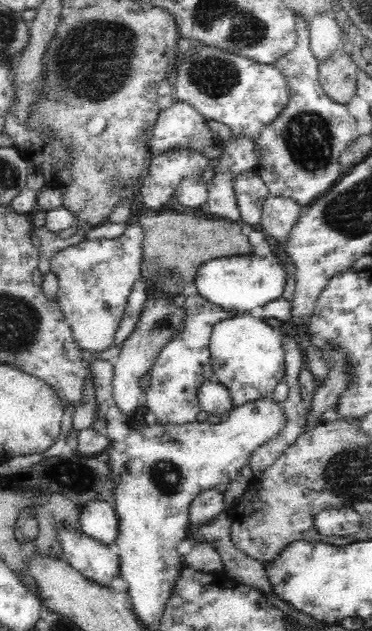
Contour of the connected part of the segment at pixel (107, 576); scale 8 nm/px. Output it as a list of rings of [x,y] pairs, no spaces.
[[[67,524],[57,527],[58,540],[61,543],[65,560],[87,579],[110,587],[111,580],[120,570],[118,546],[105,545]]]

